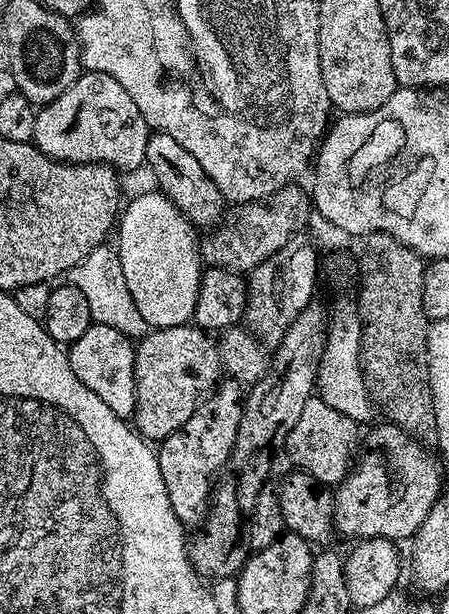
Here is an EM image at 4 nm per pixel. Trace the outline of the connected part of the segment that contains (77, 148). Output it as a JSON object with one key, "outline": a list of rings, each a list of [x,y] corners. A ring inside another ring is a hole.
{"outline":[[[90,70],[78,74],[58,98],[36,111],[32,143],[60,162],[101,162],[124,172],[145,166],[150,133],[143,112],[127,96],[123,84],[103,72]]]}

